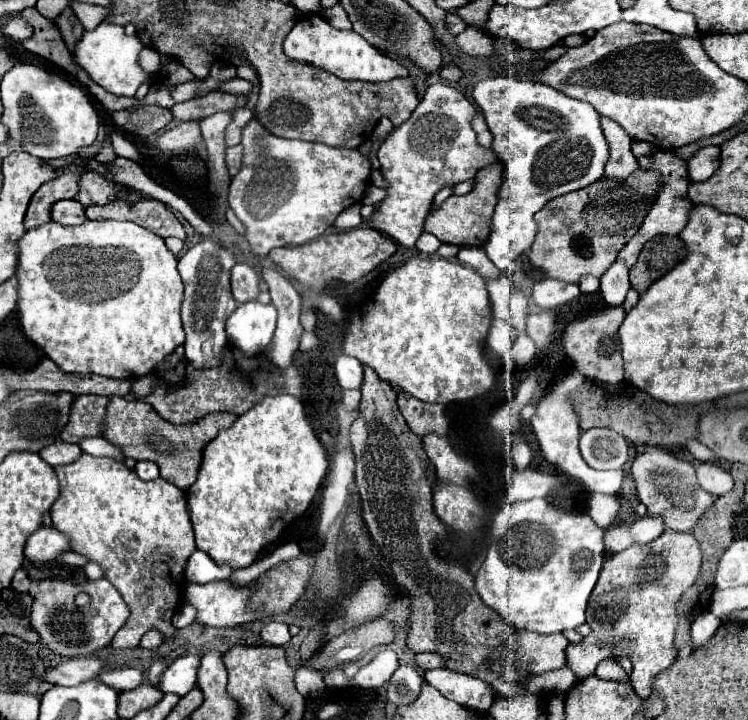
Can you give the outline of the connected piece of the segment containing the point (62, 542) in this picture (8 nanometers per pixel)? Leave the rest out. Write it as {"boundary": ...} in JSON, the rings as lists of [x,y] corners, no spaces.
{"boundary":[[[42,524],[36,530],[36,534],[32,534],[32,538],[26,540],[24,554],[32,562],[52,562],[68,550],[72,550],[70,538],[64,536],[58,528]]]}

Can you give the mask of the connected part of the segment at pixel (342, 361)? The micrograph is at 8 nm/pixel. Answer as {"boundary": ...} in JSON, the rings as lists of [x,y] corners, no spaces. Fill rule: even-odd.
{"boundary":[[[340,354],[334,362],[336,378],[342,388],[360,388],[362,384],[362,364],[356,358]]]}

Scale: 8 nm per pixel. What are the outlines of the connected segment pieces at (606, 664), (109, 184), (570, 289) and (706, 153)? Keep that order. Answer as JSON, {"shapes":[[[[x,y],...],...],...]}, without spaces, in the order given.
{"shapes":[[[[614,658],[602,660],[596,668],[596,676],[598,678],[608,678],[608,680],[626,680],[628,682],[628,674],[620,668],[620,664]]],[[[84,172],[82,180],[80,180],[80,192],[76,196],[76,200],[84,206],[88,204],[106,204],[110,200],[114,200],[116,192],[122,186],[114,184],[112,180],[106,180],[94,172]]],[[[540,280],[532,288],[532,300],[540,308],[558,308],[580,294],[576,284],[560,282],[560,280]]],[[[704,146],[700,148],[690,160],[688,160],[688,174],[694,182],[704,182],[708,180],[714,170],[718,168],[718,156],[720,148],[718,146]]]]}

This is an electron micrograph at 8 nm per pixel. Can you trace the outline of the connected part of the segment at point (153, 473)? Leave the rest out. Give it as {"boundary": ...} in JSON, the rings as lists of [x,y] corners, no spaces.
{"boundary":[[[138,462],[134,470],[136,470],[136,474],[142,480],[154,480],[154,478],[158,478],[158,466],[154,462]]]}

